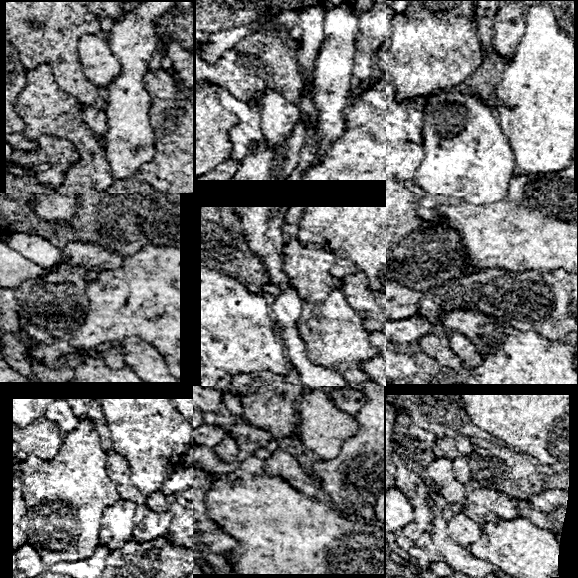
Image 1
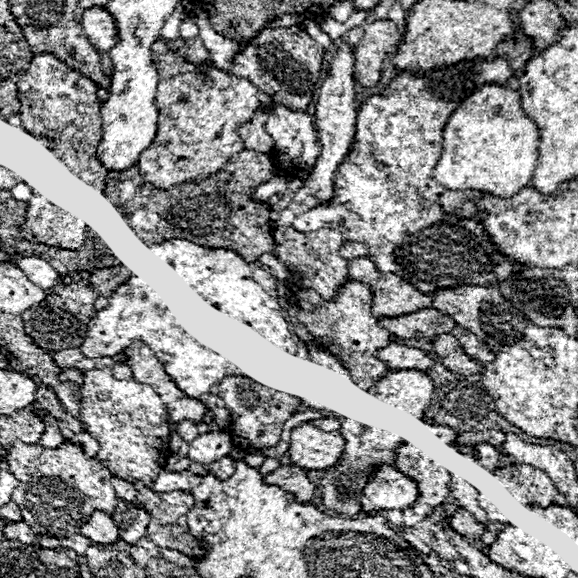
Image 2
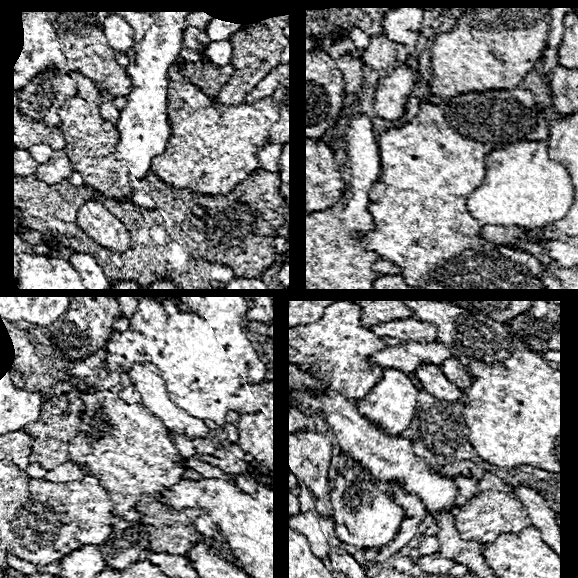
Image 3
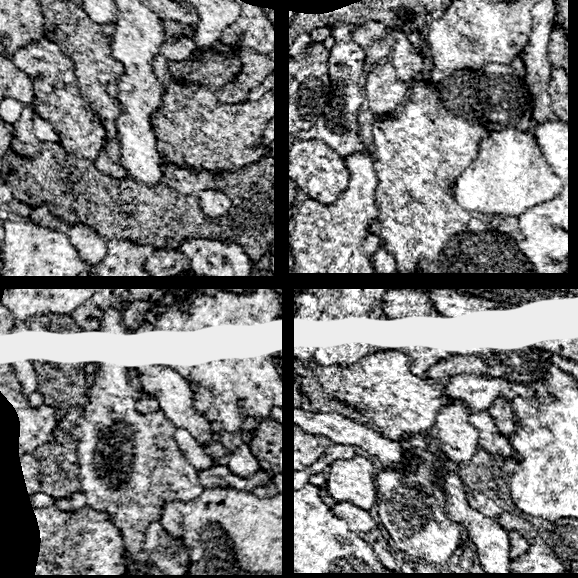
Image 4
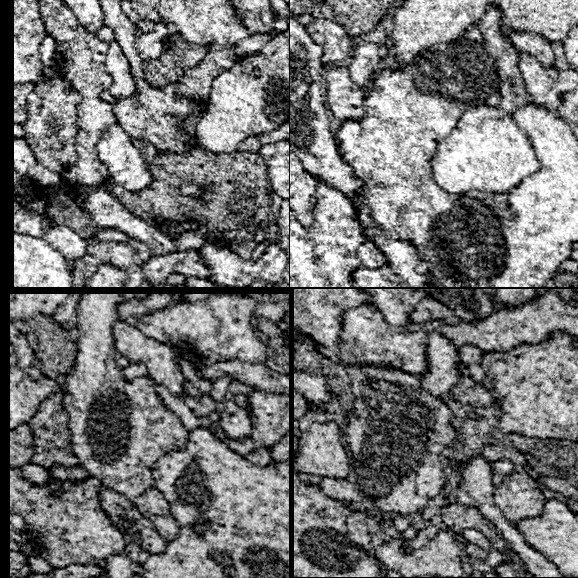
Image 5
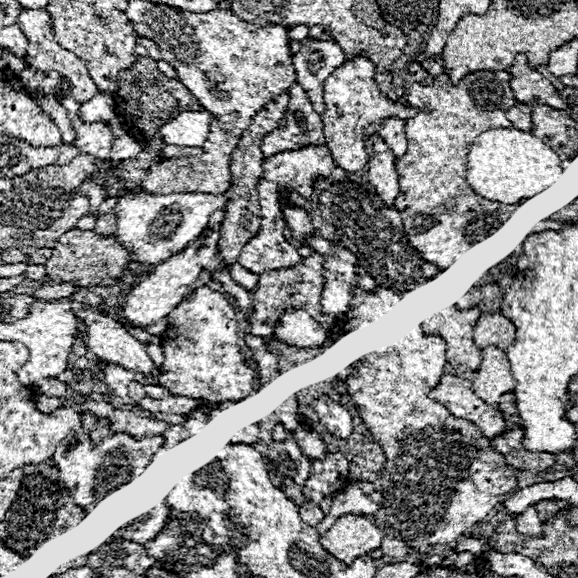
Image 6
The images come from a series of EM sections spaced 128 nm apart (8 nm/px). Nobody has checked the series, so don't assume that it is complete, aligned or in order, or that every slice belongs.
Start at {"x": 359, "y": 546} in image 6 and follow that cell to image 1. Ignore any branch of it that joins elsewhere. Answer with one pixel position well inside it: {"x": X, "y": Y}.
{"x": 324, "y": 429}

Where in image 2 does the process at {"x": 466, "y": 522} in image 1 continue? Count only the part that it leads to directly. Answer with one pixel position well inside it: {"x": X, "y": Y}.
{"x": 465, "y": 524}

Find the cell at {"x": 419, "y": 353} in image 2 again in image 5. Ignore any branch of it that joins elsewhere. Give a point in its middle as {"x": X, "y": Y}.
{"x": 529, "y": 324}

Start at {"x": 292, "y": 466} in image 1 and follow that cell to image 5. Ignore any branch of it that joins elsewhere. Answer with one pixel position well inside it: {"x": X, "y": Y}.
{"x": 341, "y": 490}

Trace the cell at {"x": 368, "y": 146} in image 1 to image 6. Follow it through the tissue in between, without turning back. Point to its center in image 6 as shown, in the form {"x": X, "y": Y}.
{"x": 453, "y": 227}

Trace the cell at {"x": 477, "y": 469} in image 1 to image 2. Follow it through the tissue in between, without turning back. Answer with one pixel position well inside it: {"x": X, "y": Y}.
{"x": 552, "y": 460}

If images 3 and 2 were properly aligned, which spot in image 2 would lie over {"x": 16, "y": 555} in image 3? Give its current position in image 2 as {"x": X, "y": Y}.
{"x": 39, "y": 530}

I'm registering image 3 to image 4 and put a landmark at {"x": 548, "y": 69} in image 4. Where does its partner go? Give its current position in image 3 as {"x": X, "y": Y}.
{"x": 560, "y": 84}

